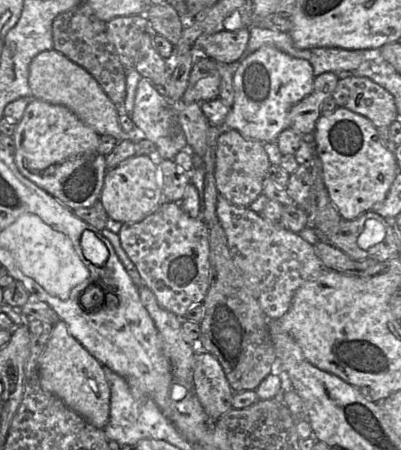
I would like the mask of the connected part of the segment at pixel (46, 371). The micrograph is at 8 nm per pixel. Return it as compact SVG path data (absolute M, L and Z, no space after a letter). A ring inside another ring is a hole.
M60 320L39 359L39 379L44 390L61 399L70 409L105 428L111 417L111 389L103 365L68 331Z

